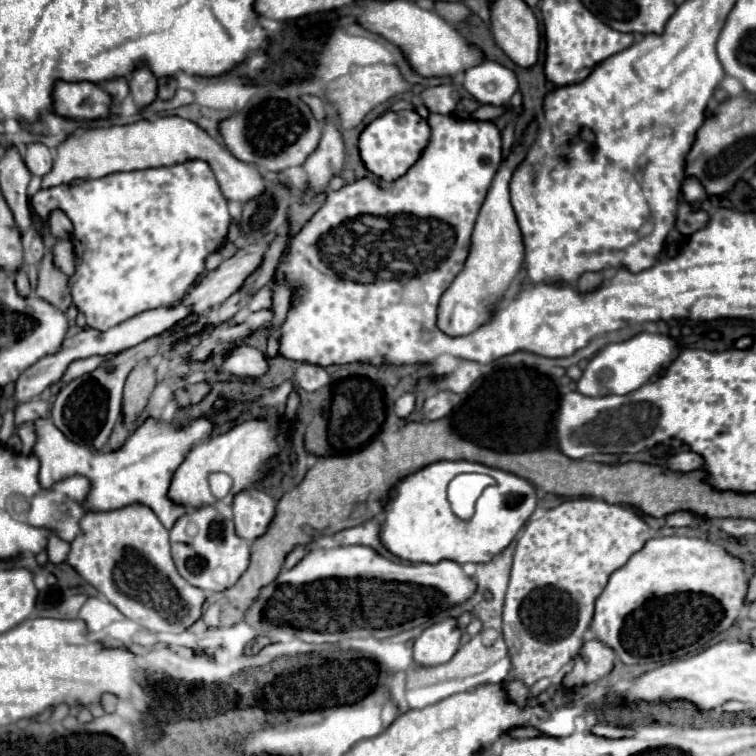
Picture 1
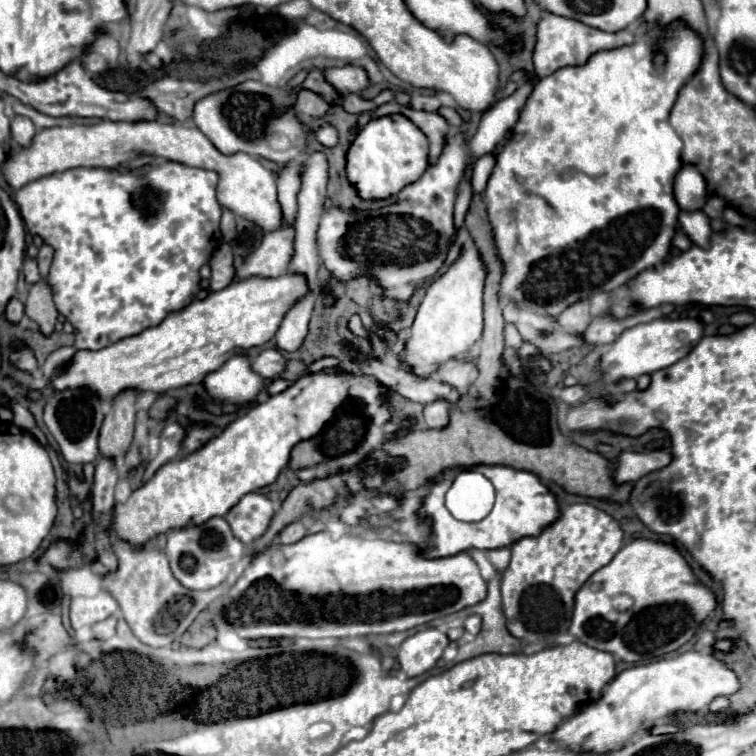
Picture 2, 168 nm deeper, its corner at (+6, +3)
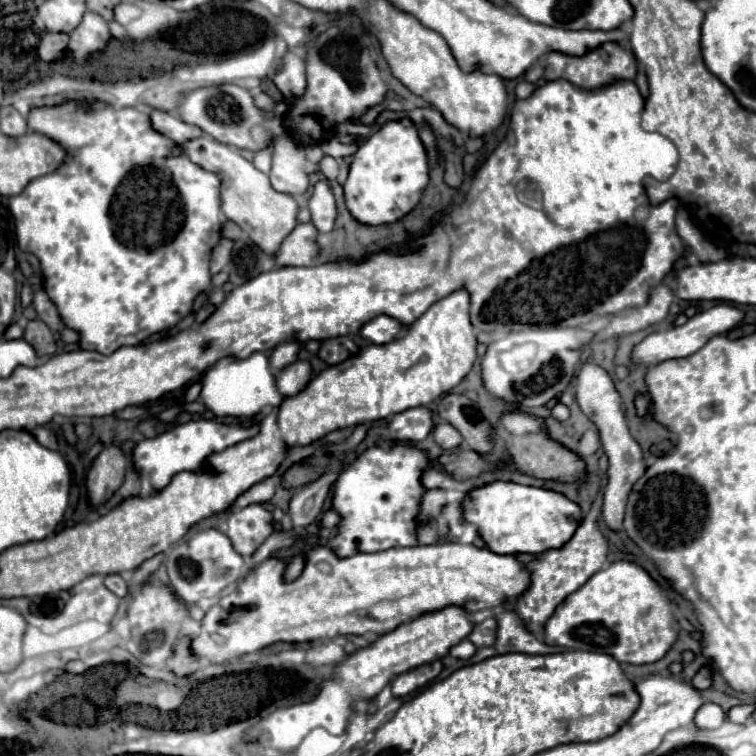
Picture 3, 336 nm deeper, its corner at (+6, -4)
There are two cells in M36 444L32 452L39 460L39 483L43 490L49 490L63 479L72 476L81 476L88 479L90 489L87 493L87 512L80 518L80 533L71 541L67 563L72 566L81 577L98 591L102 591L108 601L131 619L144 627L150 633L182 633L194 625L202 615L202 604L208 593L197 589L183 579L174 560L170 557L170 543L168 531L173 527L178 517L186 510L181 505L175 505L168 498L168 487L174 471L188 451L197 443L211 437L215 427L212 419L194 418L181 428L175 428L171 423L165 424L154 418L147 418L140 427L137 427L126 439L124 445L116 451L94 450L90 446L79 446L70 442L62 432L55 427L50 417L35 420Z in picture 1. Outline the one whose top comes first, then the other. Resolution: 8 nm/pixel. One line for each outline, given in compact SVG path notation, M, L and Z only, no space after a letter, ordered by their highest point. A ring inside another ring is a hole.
M50 417L36 419L35 425L37 438L31 452L37 455L39 460L39 483L43 490L52 489L63 479L81 476L90 483L86 500L87 511L111 511L131 503L143 503L156 513L168 530L173 527L178 517L188 510L181 505L175 505L168 498L168 487L174 471L194 445L211 437L215 427L212 419L206 417L194 418L181 428L147 418L140 427L131 432L120 449L106 451L105 448L94 450L93 447L70 442L55 427Z
M131 503L111 511L87 511L80 518L79 524L80 533L71 541L67 563L90 585L102 591L108 597L108 601L118 607L128 619L150 633L182 633L200 619L202 604L206 601L208 593L190 585L178 573L176 564L170 557L168 531L148 505Z

